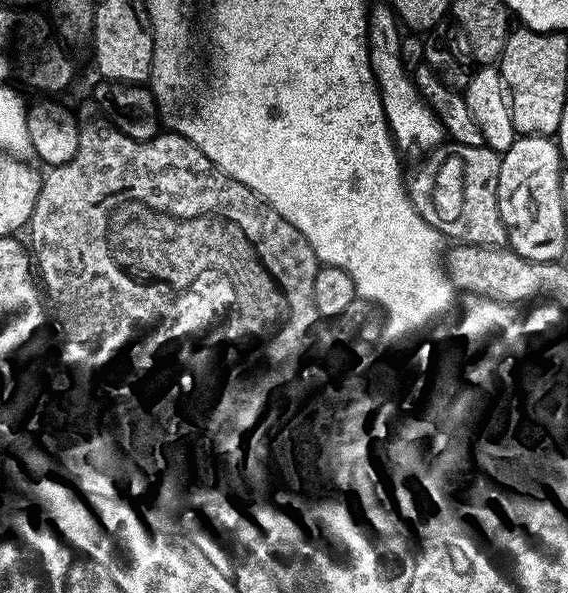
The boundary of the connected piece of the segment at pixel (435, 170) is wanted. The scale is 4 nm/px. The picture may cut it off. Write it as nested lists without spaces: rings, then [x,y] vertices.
[[[452,141],[434,147],[428,152],[426,163],[417,167],[413,176],[408,176],[407,190],[409,200],[415,205],[417,212],[441,232],[457,243],[474,243],[480,247],[499,247],[506,242],[507,232],[503,225],[503,217],[499,217],[499,169],[501,168],[501,155],[487,146],[459,145]]]

